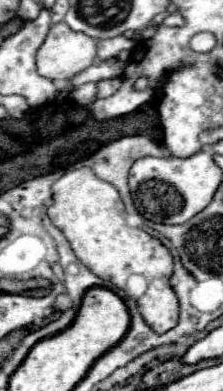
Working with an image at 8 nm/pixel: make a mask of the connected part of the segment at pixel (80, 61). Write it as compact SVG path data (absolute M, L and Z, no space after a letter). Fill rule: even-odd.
M66 23L52 25L46 41L42 43L42 47L36 53L38 73L46 79L52 79L52 81L68 81L70 77L84 71L86 67L90 67L96 61L96 43L98 43L96 39L86 37L84 33L72 31Z

